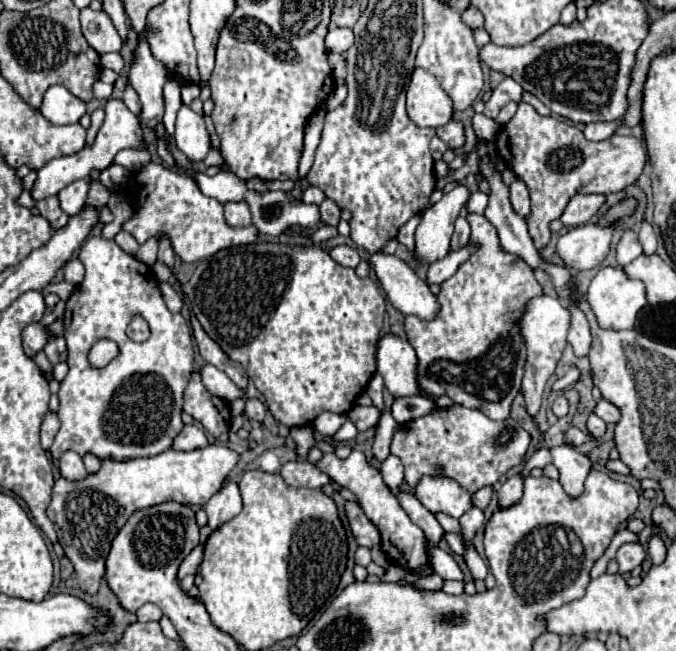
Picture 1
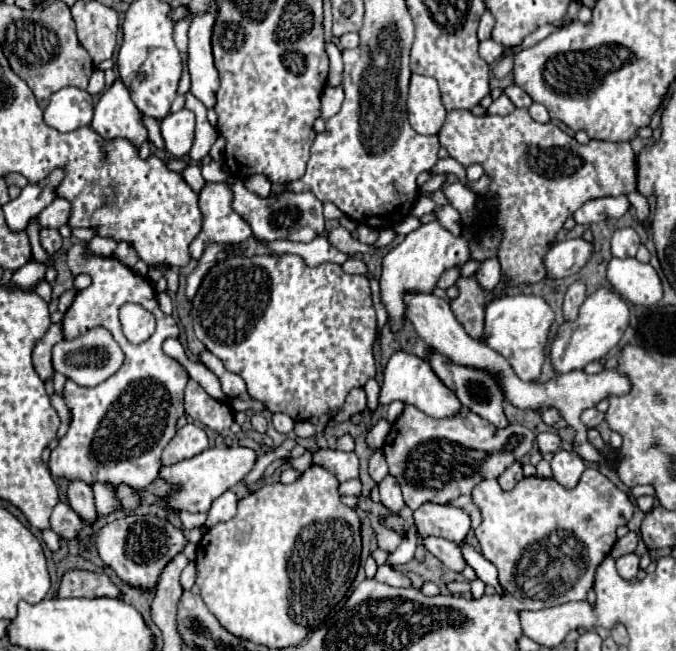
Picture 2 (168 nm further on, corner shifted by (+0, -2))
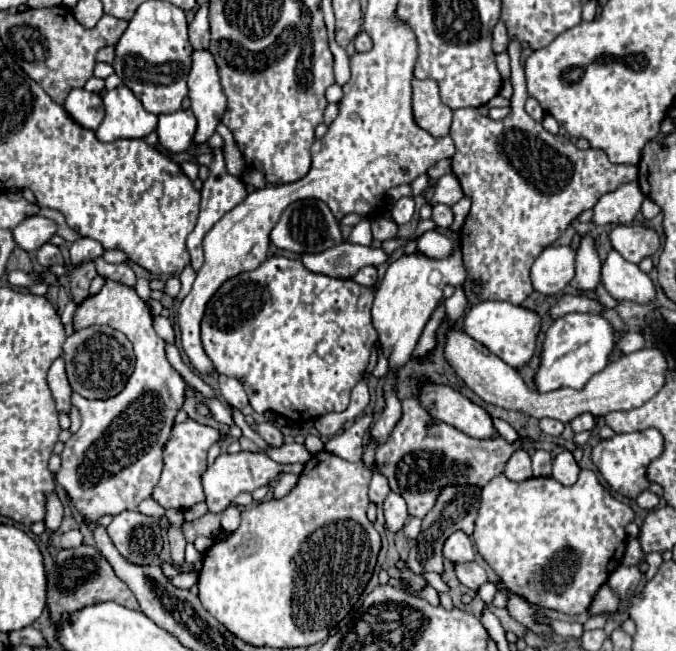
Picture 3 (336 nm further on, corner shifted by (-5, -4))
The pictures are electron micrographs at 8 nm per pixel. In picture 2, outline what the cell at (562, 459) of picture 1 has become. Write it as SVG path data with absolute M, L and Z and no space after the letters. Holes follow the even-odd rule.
M557 450L553 454L551 460L551 468L553 468L553 478L565 486L565 488L575 488L577 480L581 478L581 472L585 470L583 460L575 454L575 452L567 452L567 450Z

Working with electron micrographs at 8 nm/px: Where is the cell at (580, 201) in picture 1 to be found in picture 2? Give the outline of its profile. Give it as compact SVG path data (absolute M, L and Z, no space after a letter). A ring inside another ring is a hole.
M607 196L607 198L595 198L585 202L575 214L577 224L593 224L603 222L605 218L621 218L631 208L627 196Z

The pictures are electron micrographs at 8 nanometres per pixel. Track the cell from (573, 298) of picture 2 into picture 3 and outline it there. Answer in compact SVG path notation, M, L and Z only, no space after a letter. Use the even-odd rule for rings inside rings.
M584 236L580 242L580 248L576 252L576 276L570 282L578 292L594 292L600 284L600 258L594 248L594 240Z

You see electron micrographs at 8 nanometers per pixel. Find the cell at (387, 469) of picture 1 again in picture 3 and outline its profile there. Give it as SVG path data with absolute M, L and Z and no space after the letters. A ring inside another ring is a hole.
M390 492L386 496L386 502L384 502L384 516L386 516L386 526L396 532L400 530L406 520L408 520L408 508L406 508L406 502L400 494L394 494Z

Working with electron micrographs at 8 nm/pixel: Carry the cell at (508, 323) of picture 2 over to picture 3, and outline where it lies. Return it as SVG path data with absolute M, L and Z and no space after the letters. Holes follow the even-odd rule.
M480 302L470 308L470 312L464 318L464 330L470 334L476 342L484 344L492 354L502 358L506 364L514 368L526 366L534 352L536 352L536 338L540 332L540 316L534 310L528 310L524 306L514 306L510 302Z

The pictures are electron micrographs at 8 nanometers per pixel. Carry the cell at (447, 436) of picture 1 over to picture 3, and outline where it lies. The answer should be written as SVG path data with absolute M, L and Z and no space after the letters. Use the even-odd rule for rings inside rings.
M408 398L402 400L402 418L394 432L376 450L376 470L382 472L388 478L390 488L406 500L410 516L424 518L446 486L486 486L486 482L504 472L508 458L530 442L532 440L526 436L506 442L498 434L484 440L470 438L454 426L434 420L418 400Z

